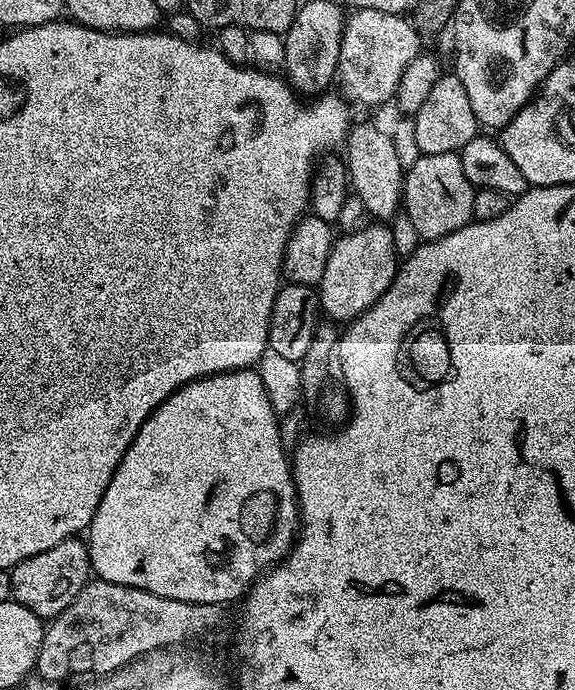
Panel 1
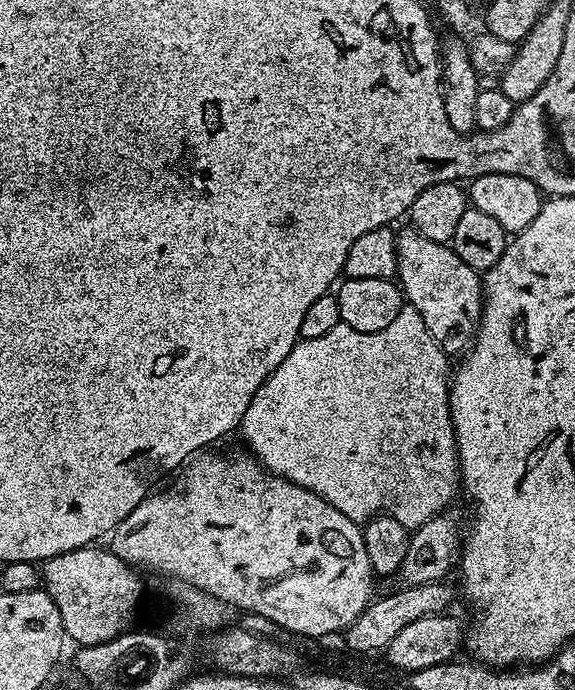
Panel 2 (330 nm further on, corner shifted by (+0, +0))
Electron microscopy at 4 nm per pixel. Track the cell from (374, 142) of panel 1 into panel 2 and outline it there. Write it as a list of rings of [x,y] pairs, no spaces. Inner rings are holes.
[[[406,226],[395,233],[396,239],[396,274],[400,291],[405,301],[422,314],[422,322],[437,338],[443,336],[468,336],[475,333],[480,313],[484,306],[482,295],[482,276],[475,272],[451,246],[431,241],[416,232],[412,226]]]

